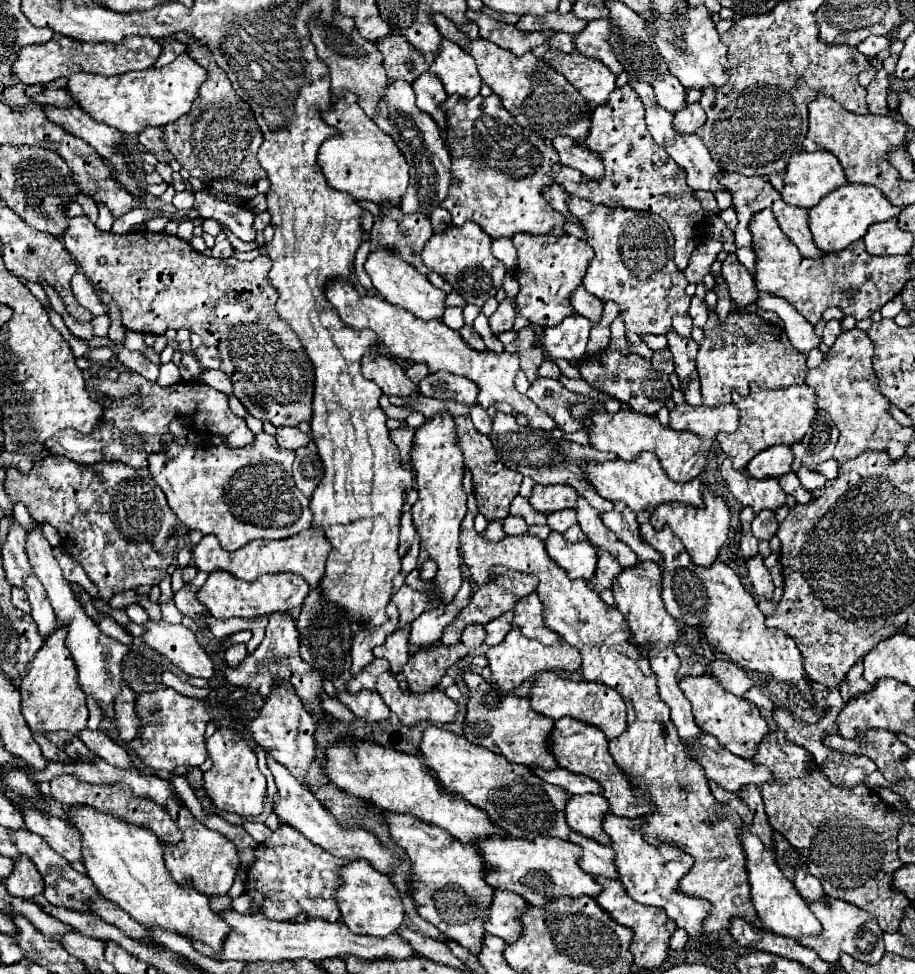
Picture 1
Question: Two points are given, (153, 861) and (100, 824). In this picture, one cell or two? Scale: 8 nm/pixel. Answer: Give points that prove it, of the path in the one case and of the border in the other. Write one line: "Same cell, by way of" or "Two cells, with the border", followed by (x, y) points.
Same cell, by way of (151, 857), (114, 842)

